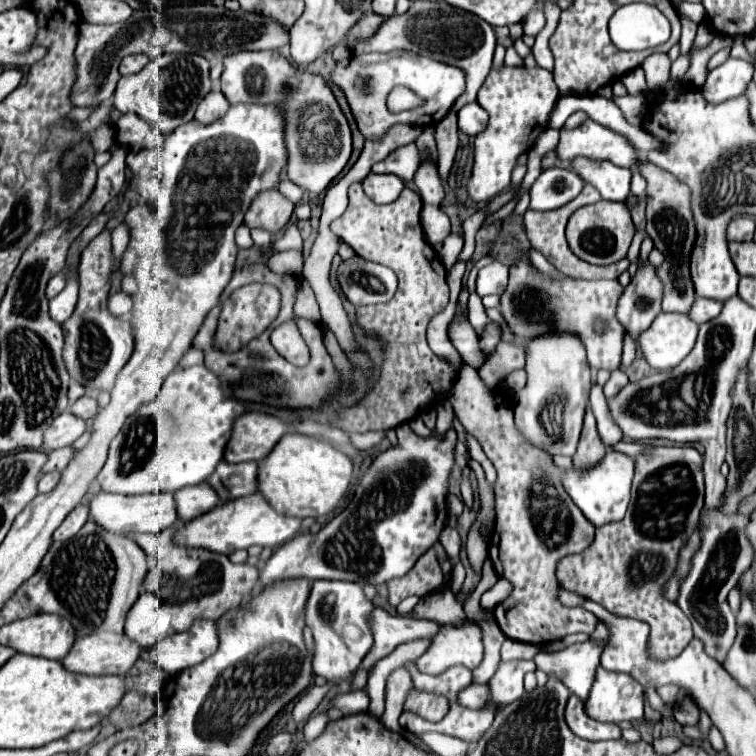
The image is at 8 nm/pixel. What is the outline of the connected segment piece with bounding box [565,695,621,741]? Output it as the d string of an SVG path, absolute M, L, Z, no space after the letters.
M571 695L569 698L567 709L565 709L565 721L575 735L579 735L581 739L587 739L587 741L619 739L621 737L619 727L609 727L607 723L595 723L595 719L591 719L585 713L583 702L576 695Z

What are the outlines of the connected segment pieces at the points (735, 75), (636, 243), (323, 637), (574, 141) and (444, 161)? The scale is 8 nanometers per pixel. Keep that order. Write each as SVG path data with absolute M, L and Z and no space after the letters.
M727 59L723 65L713 69L703 85L703 97L709 103L723 103L727 99L745 93L753 77L753 65L745 59Z
M635 232L633 237L632 243L629 247L627 258L630 260L631 263L637 263L639 258L640 247L642 244L643 239L646 237L646 232Z
M315 581L307 599L307 625L315 637L313 671L319 677L347 681L361 665L369 647L373 645L373 633L369 627L369 613L373 603L363 595L361 585L347 581Z
M593 119L583 121L573 131L561 129L557 157L561 161L573 161L579 155L589 159L607 159L627 169L633 169L637 163L641 163L639 151L629 143L627 137L595 123Z
M449 111L445 115L443 121L439 121L435 125L437 133L435 133L435 139L437 139L437 149L439 149L439 161L437 161L437 167L439 167L439 175L441 179L447 179L449 175L449 169L453 165L453 157L455 157L455 151L457 151L457 115L455 111Z

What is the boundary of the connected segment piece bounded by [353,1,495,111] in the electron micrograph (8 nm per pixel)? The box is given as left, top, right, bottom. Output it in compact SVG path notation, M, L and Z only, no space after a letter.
M415 1L407 13L389 17L371 39L359 43L353 51L355 53L365 53L365 51L387 53L395 49L413 51L425 57L433 57L435 61L463 69L467 77L467 89L455 101L455 111L459 111L463 105L477 99L477 91L491 71L491 61L493 61L493 51L495 51L495 31L487 21L463 9L451 7L445 1L439 1L439 3Z

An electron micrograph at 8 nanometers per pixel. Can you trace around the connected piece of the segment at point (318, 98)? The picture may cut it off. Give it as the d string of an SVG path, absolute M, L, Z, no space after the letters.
M305 73L301 75L299 85L299 99L291 99L283 103L285 119L287 119L287 149L289 149L289 163L287 163L287 177L307 189L309 193L323 193L329 183L343 171L351 155L351 131L347 119L343 117L331 87L319 77Z

